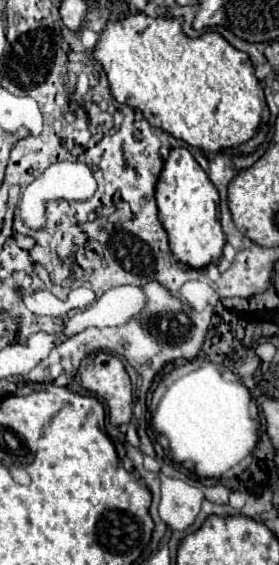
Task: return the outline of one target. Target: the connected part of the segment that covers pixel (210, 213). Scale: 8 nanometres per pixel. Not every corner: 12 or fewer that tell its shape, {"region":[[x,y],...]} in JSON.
{"region":[[185,147],[155,197],[177,261],[203,269],[227,241],[219,193]]}

